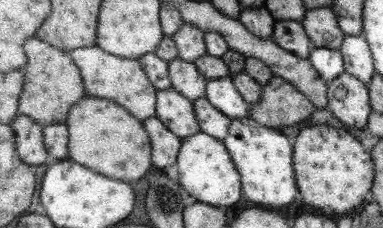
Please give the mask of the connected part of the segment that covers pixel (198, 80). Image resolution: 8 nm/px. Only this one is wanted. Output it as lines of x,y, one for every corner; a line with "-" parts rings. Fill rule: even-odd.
178,57
168,62
171,88
184,95
189,101
204,97
207,79
196,69
193,62
181,61

